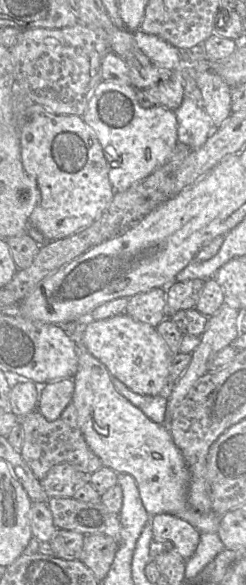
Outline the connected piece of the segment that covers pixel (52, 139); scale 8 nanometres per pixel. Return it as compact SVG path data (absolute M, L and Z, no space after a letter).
M31 103L21 117L19 127L22 165L38 190L38 201L29 227L37 229L47 242L64 239L92 225L111 203L116 192L108 177L108 163L94 131L77 115L56 115L43 106Z

